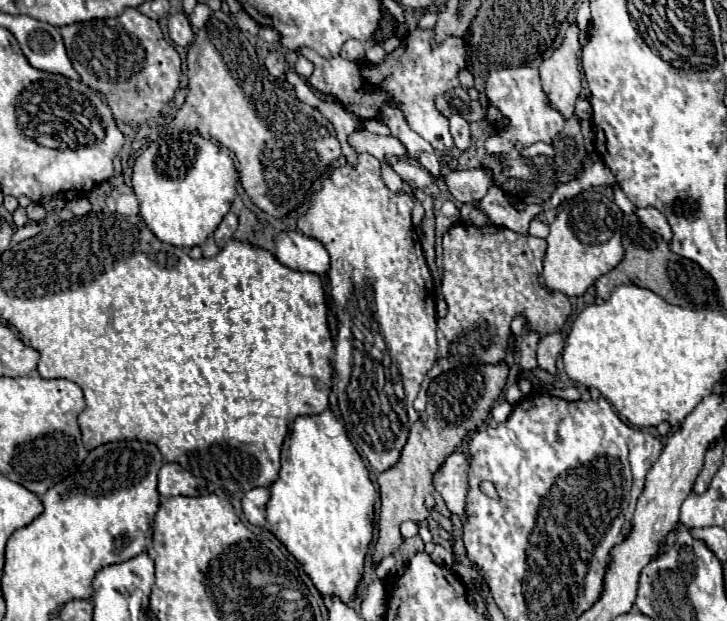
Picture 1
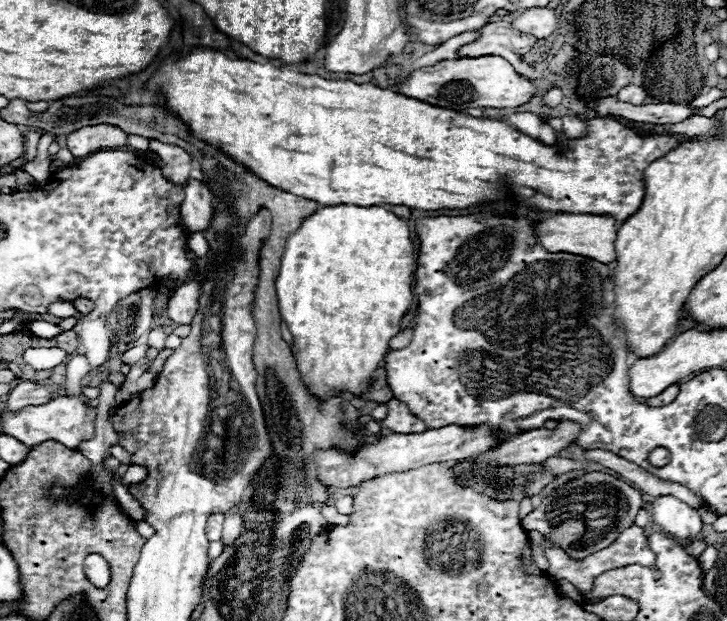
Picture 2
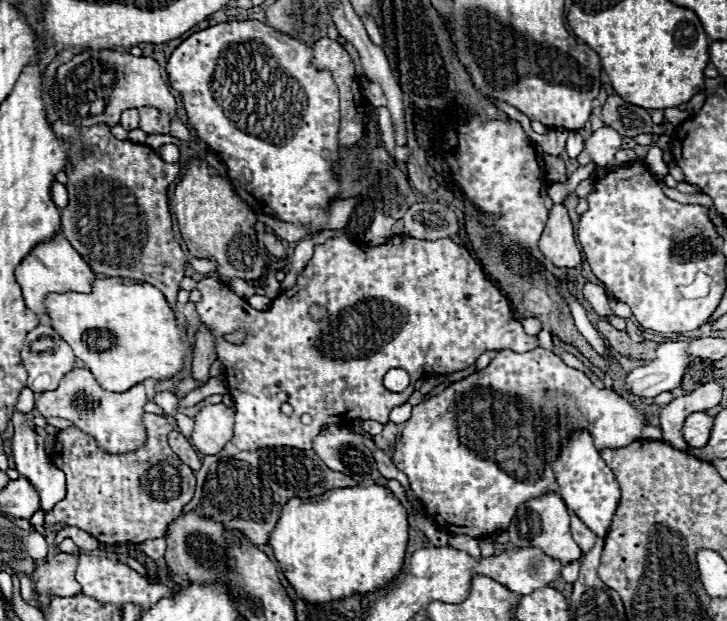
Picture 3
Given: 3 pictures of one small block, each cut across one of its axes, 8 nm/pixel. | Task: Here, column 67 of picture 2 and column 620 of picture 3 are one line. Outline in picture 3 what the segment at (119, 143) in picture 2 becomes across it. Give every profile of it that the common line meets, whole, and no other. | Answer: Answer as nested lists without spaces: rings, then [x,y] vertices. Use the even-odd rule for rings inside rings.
[[[602,126],[594,130],[590,138],[586,138],[584,148],[588,150],[592,162],[596,162],[598,166],[606,166],[608,162],[614,160],[614,154],[622,148],[622,136],[614,128]]]

